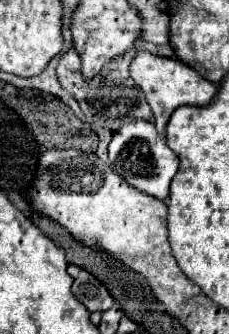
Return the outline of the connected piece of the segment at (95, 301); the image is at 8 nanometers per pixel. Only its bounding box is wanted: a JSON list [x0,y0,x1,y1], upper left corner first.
[67,264,113,312]

